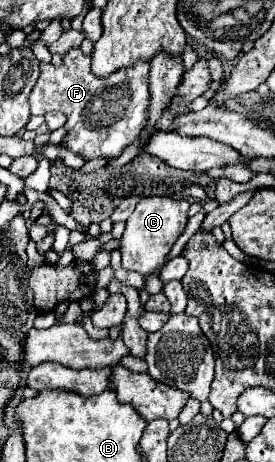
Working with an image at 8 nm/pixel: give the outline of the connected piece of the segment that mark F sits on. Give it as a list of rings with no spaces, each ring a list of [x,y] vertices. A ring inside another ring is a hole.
[[[71,49],[63,57],[61,67],[41,63],[41,75],[29,95],[31,113],[61,111],[67,115],[65,145],[69,151],[85,157],[85,161],[103,157],[113,159],[129,147],[147,121],[149,105],[149,63],[139,61],[129,69],[121,69],[109,77],[95,77],[91,73],[91,57],[83,55],[81,49]]]

